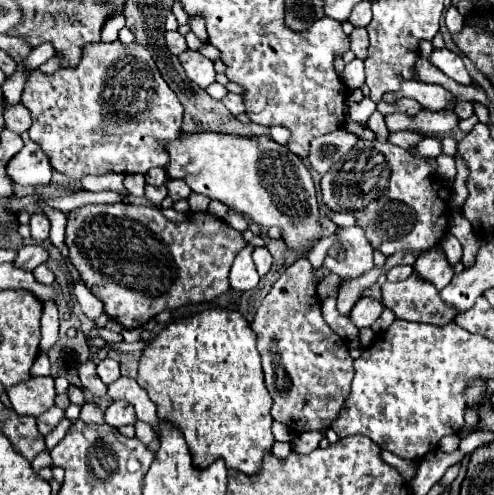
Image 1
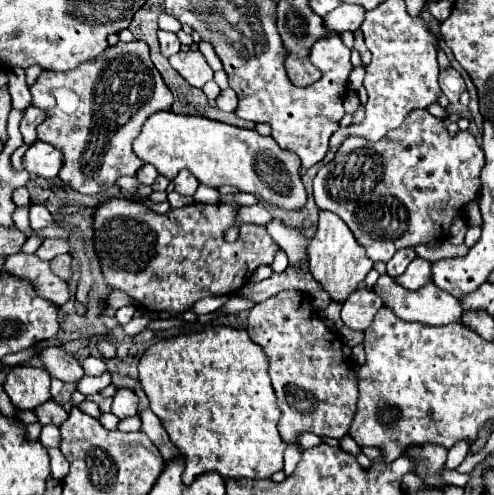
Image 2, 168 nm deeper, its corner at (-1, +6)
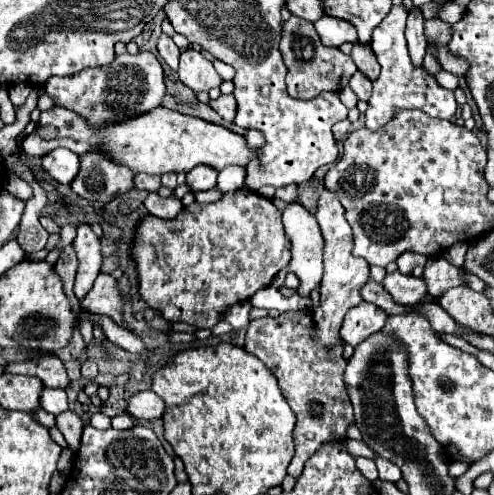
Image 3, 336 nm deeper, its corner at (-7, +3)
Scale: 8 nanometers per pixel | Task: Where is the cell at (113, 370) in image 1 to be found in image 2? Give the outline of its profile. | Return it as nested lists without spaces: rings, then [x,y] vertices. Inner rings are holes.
[[[89,356],[89,358],[85,358],[81,366],[83,366],[83,370],[85,370],[87,376],[101,376],[101,374],[107,372],[107,364],[105,364],[105,360],[99,358],[99,356]]]

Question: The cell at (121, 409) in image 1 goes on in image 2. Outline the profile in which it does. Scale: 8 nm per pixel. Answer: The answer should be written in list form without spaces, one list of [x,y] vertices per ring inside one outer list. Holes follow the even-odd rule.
[[[121,388],[117,390],[117,394],[113,396],[113,406],[111,406],[111,412],[117,416],[117,418],[129,418],[129,416],[135,416],[139,412],[139,398],[133,390],[127,390],[127,388]]]

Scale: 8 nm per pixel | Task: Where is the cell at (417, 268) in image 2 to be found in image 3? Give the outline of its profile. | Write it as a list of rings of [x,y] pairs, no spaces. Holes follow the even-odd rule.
[[[399,271],[387,273],[381,285],[399,305],[415,305],[425,295],[425,283],[421,277],[409,277]]]

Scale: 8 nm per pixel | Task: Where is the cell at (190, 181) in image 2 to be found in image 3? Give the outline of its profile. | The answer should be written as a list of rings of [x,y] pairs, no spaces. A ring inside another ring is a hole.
[[[197,165],[187,173],[187,183],[191,185],[193,191],[207,191],[213,189],[217,183],[217,169],[211,169],[209,165]]]

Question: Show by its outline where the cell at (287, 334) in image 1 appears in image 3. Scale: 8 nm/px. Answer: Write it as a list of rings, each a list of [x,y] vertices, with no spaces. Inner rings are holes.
[[[309,311],[281,313],[279,317],[263,317],[251,321],[245,337],[245,351],[261,359],[267,369],[277,377],[281,393],[293,413],[297,415],[295,455],[287,473],[299,477],[303,473],[305,461],[319,449],[321,443],[333,439],[333,435],[345,435],[347,427],[355,421],[349,395],[343,385],[343,369],[347,361],[343,359],[343,347],[323,349],[313,341],[313,321]]]

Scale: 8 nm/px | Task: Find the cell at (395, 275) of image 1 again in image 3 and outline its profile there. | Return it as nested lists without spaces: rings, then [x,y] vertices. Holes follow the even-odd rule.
[[[407,251],[407,253],[403,253],[403,255],[397,259],[397,265],[399,265],[399,271],[401,271],[401,273],[413,275],[413,277],[421,277],[423,267],[425,267],[425,261],[427,261],[427,257],[417,255],[417,253],[413,253],[413,251]]]

